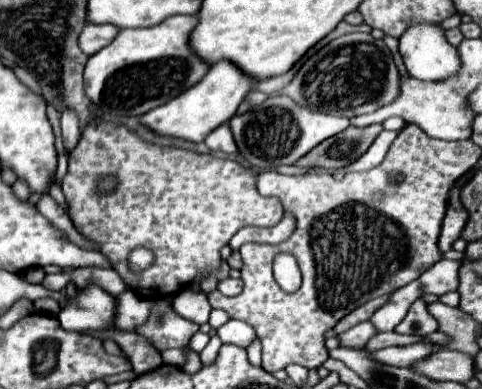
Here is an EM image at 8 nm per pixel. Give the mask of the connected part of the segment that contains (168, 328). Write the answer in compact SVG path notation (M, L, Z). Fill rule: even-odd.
M156 302L148 322L138 328L138 334L146 336L162 352L166 348L184 348L198 328L196 322L178 316L166 302Z

